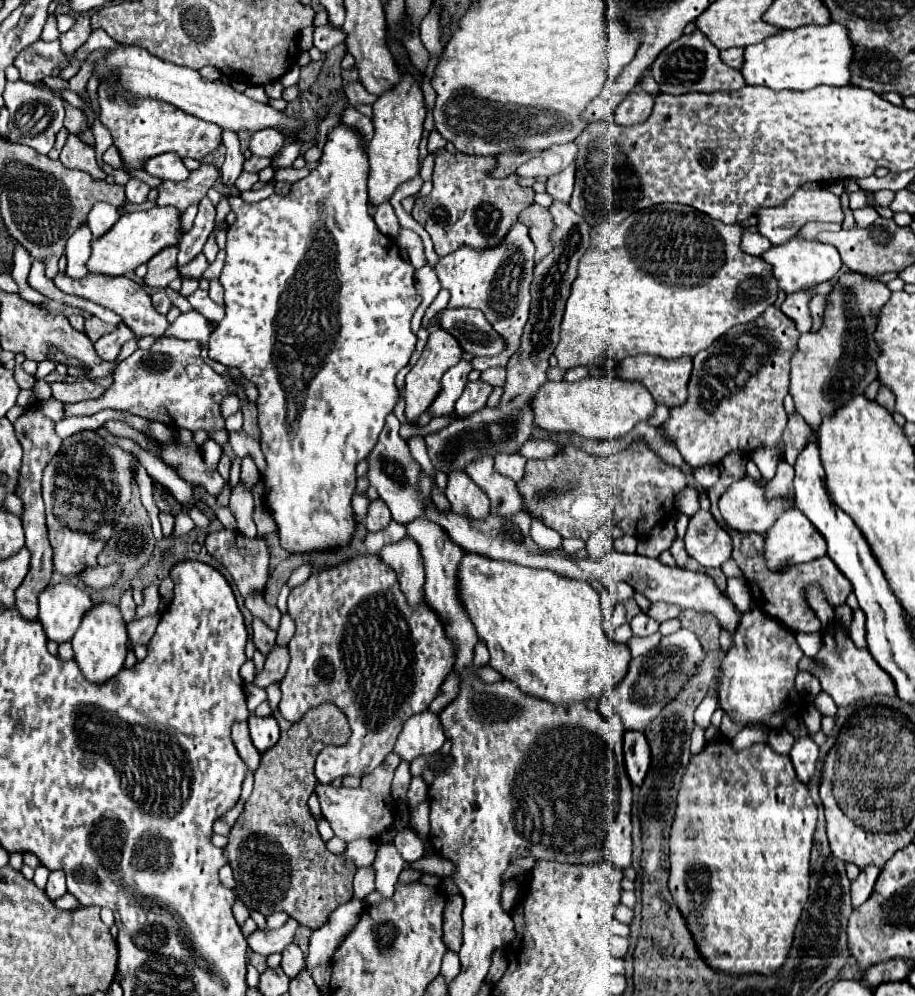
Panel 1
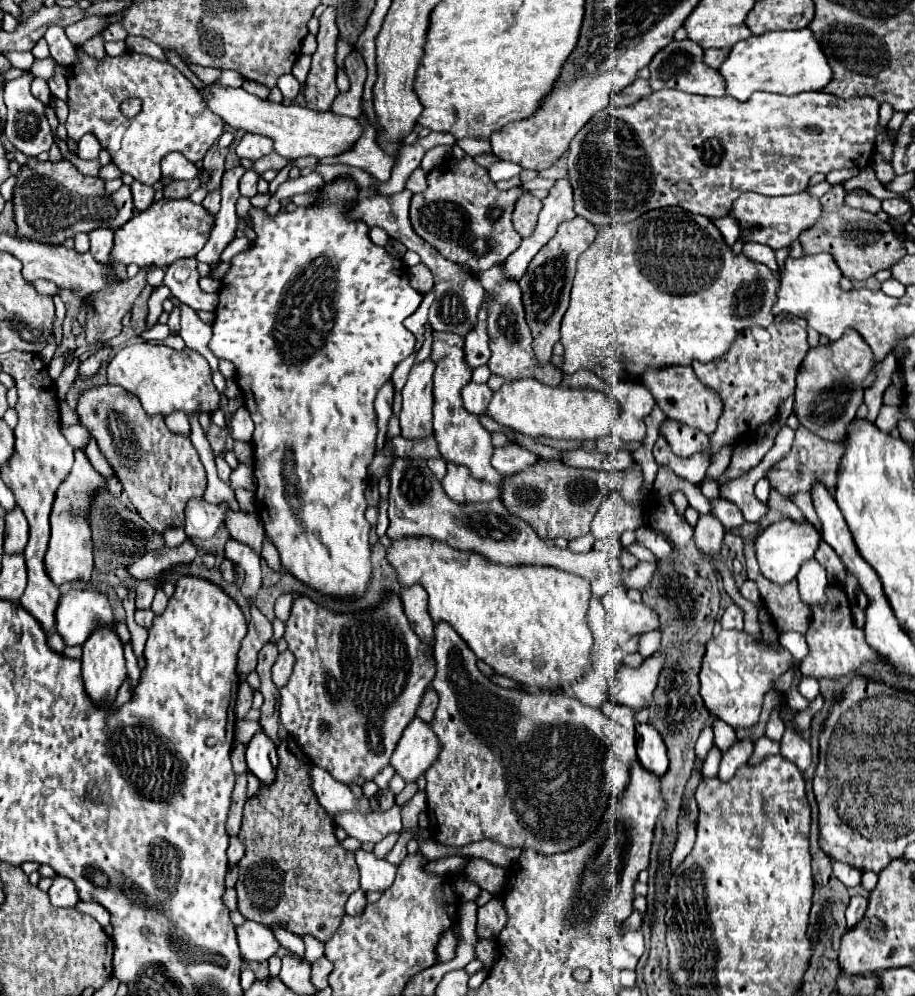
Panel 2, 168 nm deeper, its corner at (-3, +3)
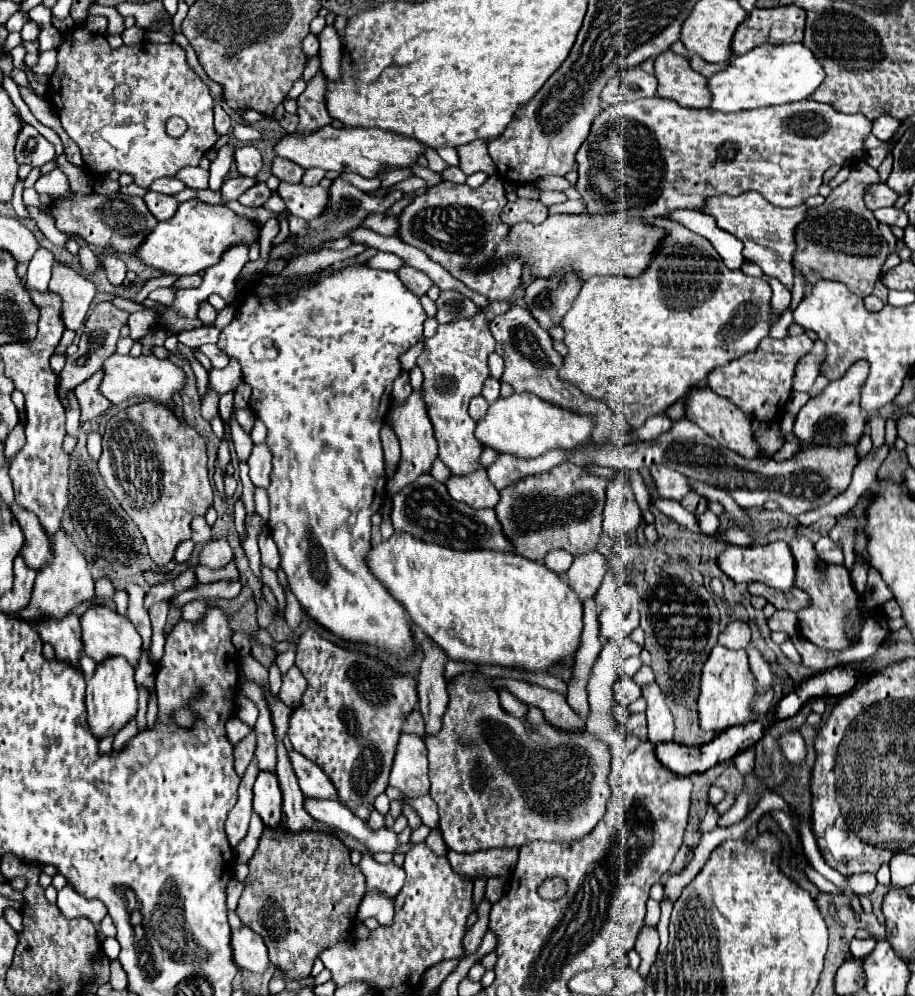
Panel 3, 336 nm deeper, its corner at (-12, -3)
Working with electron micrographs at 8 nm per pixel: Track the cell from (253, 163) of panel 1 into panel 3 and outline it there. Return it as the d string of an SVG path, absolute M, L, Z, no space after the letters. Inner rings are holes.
M274 159L272 165L272 175L276 175L278 179L284 179L288 183L300 183L304 169L298 167L298 163L290 163L290 159Z

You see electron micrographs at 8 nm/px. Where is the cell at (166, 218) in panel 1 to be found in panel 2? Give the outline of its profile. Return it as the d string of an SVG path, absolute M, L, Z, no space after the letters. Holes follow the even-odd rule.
M161 199L155 201L149 209L135 213L127 225L115 231L115 245L111 251L111 261L123 265L159 265L167 267L181 257L195 257L199 249L209 239L213 227L213 217L203 209L203 205L195 205L189 199Z

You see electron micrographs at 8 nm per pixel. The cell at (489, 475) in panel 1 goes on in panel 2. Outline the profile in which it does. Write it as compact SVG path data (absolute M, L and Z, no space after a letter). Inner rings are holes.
M435 331L431 359L437 361L437 369L433 375L433 395L435 395L433 429L443 459L457 465L465 465L467 469L471 469L471 475L475 479L487 481L501 489L503 475L491 467L491 455L493 455L491 433L479 423L477 415L469 413L461 403L461 387L471 381L471 369L463 361L463 337Z

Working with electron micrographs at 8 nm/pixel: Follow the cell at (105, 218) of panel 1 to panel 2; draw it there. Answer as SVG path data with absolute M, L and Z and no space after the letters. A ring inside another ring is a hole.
M93 229L91 237L91 253L99 263L109 263L109 251L113 247L113 229Z

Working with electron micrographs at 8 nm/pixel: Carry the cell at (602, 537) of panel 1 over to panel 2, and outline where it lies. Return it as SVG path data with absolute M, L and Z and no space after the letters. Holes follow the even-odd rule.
M611 493L603 501L591 523L591 535L595 539L607 539L613 533L633 531L645 521L647 521L647 513L641 511L641 507L631 507L619 497L619 493Z

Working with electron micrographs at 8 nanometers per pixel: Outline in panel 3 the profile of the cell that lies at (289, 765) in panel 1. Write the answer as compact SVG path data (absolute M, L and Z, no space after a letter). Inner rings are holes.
M282 827L266 829L260 837L260 845L254 857L248 863L250 873L246 879L246 887L236 907L236 915L242 925L250 927L258 935L262 935L270 963L284 971L290 979L304 979L310 975L316 957L322 949L336 945L356 921L358 905L364 897L366 883L360 867L350 863L350 851L328 833L310 833L302 831L298 835L288 835Z

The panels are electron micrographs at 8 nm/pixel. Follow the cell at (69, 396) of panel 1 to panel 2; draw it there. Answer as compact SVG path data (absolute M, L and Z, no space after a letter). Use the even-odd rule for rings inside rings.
M99 385L81 391L77 413L81 417L81 423L87 425L91 435L97 439L101 453L107 457L107 461L113 465L117 477L123 483L123 491L139 511L139 515L157 531L163 533L167 527L183 527L185 523L185 505L191 497L203 497L207 487L207 475L203 469L203 463L199 459L197 449L193 447L189 437L171 433L165 425L163 415L147 415L131 393L125 393L125 389L117 385Z

